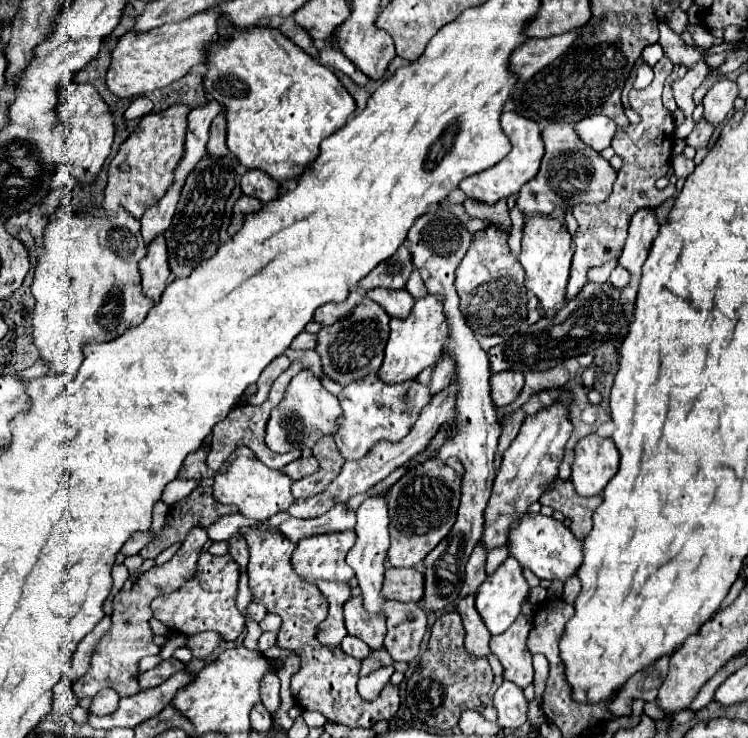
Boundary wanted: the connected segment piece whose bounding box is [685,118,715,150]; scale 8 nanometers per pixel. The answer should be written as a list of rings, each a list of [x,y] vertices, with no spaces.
[[[701,118],[697,124],[695,124],[695,128],[693,128],[693,132],[685,138],[685,142],[687,142],[687,146],[691,146],[691,148],[695,148],[695,150],[699,150],[699,148],[705,148],[707,146],[707,142],[709,142],[709,138],[711,138],[711,134],[713,134],[713,124],[711,122],[707,122],[705,118]]]

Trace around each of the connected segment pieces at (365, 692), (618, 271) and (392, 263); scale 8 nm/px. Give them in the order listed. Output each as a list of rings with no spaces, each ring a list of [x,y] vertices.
[[[383,666],[383,668],[377,668],[375,672],[367,674],[367,676],[361,676],[359,678],[359,694],[365,698],[365,700],[375,700],[375,696],[379,696],[379,692],[383,690],[383,684],[389,682],[391,674],[393,674],[393,666]]]
[[[617,266],[617,268],[611,272],[609,284],[611,284],[613,288],[621,290],[621,288],[625,288],[625,286],[627,286],[627,280],[629,280],[629,276],[627,276],[627,270],[625,270],[623,266]]]
[[[399,246],[399,250],[383,260],[377,268],[373,268],[373,272],[369,272],[369,276],[365,276],[359,286],[363,290],[371,290],[371,288],[393,288],[393,290],[401,290],[405,288],[409,274],[413,270],[413,260],[411,260],[411,252],[405,246]]]

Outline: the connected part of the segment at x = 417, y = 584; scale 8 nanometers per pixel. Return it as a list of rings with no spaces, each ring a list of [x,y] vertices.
[[[387,568],[383,598],[399,602],[419,602],[423,598],[423,574],[417,568]]]

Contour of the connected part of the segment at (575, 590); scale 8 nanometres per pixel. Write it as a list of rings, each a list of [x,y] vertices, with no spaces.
[[[571,576],[571,578],[565,582],[565,586],[563,586],[563,598],[565,598],[569,604],[573,604],[575,598],[577,598],[577,594],[579,594],[579,590],[581,590],[579,578],[577,578],[577,576]]]

